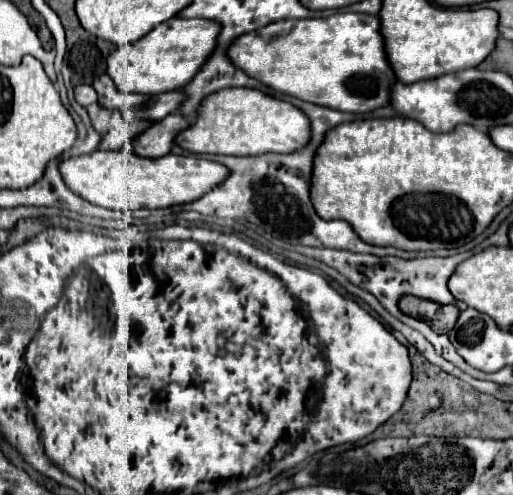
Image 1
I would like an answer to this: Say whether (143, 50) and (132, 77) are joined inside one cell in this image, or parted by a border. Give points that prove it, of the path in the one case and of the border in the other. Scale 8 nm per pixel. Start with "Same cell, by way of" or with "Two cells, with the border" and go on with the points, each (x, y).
Same cell, by way of (139, 63)

